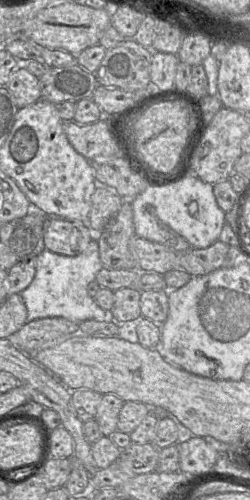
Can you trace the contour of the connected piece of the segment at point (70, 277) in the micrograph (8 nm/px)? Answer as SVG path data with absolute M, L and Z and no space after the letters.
M96 235L87 249L76 256L60 255L44 249L35 258L34 279L20 293L27 309L27 322L51 317L63 317L78 323L86 320L113 320L111 311L102 309L88 293L88 285L96 280L102 268Z

